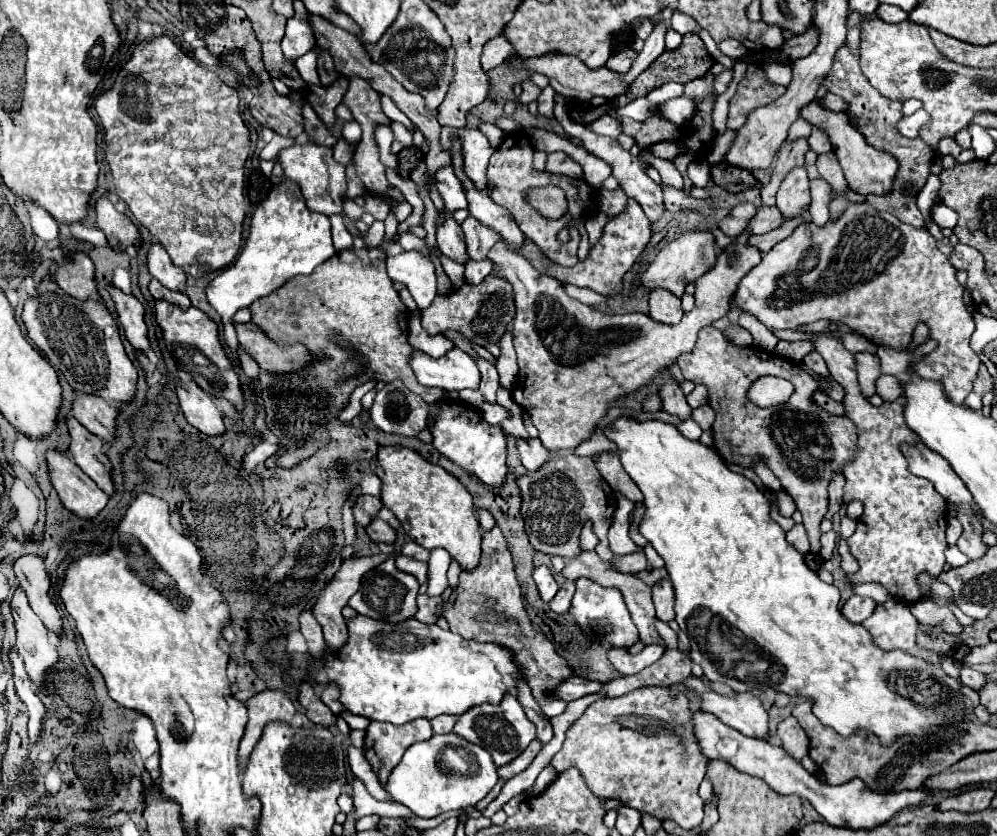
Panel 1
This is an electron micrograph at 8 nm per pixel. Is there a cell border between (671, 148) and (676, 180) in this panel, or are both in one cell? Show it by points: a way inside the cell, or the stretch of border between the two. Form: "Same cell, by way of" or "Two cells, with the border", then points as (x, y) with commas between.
Two cells, with the border (648, 149), (649, 152), (652, 155), (654, 155), (654, 157), (662, 158), (662, 160), (673, 161)

